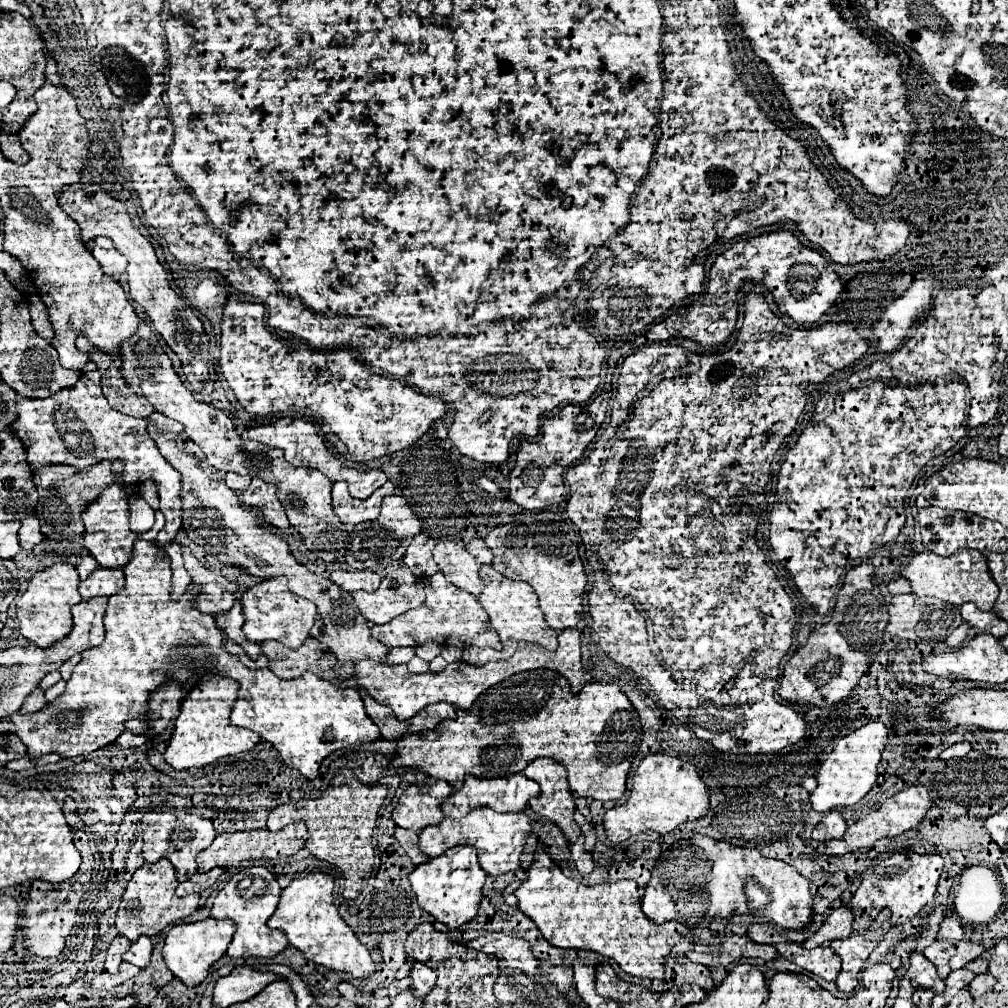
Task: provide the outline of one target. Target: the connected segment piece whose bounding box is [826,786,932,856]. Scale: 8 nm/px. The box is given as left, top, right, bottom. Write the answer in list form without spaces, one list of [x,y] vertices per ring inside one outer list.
[[[908,786],[902,792],[898,792],[892,798],[888,798],[882,804],[882,808],[876,810],[874,814],[868,814],[864,820],[854,822],[846,830],[846,836],[842,840],[830,840],[830,842],[826,842],[826,854],[830,854],[830,856],[842,856],[842,854],[848,854],[848,852],[856,852],[856,850],[860,850],[864,846],[872,846],[876,840],[900,836],[902,832],[916,828],[922,822],[922,818],[926,816],[926,812],[930,810],[930,806],[932,806],[932,800],[930,800],[928,790],[924,786]]]

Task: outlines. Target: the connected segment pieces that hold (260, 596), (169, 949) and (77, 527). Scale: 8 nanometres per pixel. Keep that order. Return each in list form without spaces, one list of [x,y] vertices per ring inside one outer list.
[[[282,576],[254,584],[242,594],[240,604],[244,614],[244,634],[250,642],[256,642],[256,644],[262,644],[266,640],[278,640],[288,648],[298,648],[310,636],[310,628],[316,620],[314,602],[298,594],[292,594],[288,590],[288,580]]]
[[[208,918],[202,922],[194,922],[194,924],[178,924],[178,926],[170,928],[162,954],[164,954],[164,960],[166,960],[168,968],[172,970],[172,974],[176,978],[180,978],[188,988],[194,988],[208,976],[210,966],[226,954],[226,948],[230,944],[232,936],[234,936],[232,920]]]
[[[102,460],[96,466],[92,466],[86,472],[78,472],[72,466],[42,466],[34,474],[34,484],[38,488],[38,506],[36,506],[36,516],[42,524],[42,534],[64,534],[64,536],[78,536],[84,532],[84,522],[82,522],[82,512],[90,500],[96,500],[98,494],[108,488],[112,482],[112,470],[110,462]]]

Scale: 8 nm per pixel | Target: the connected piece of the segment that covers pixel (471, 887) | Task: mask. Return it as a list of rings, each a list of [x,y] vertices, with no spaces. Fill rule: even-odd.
[[[454,846],[446,850],[442,856],[430,858],[426,864],[416,866],[408,880],[412,884],[412,890],[416,892],[420,908],[432,914],[438,922],[444,922],[450,930],[456,930],[478,914],[486,872],[482,872],[474,848]]]

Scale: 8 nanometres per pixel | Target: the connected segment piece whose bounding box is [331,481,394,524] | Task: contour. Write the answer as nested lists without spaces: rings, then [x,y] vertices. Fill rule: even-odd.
[[[340,481],[334,484],[332,488],[332,506],[334,513],[340,522],[344,524],[360,524],[360,522],[370,522],[374,518],[380,516],[380,506],[382,506],[382,498],[390,496],[394,492],[394,484],[386,482],[382,488],[378,488],[370,498],[366,500],[358,500],[352,498],[348,494],[346,482]]]

